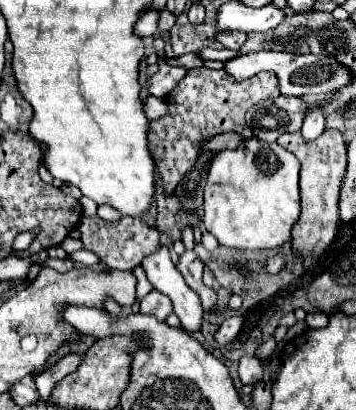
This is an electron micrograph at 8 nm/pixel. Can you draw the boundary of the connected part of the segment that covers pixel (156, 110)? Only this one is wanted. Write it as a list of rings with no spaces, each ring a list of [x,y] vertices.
[[[146,97],[146,101],[144,101],[144,115],[146,115],[150,121],[160,119],[166,111],[168,111],[168,107],[166,107],[166,101],[164,101],[164,99]]]

